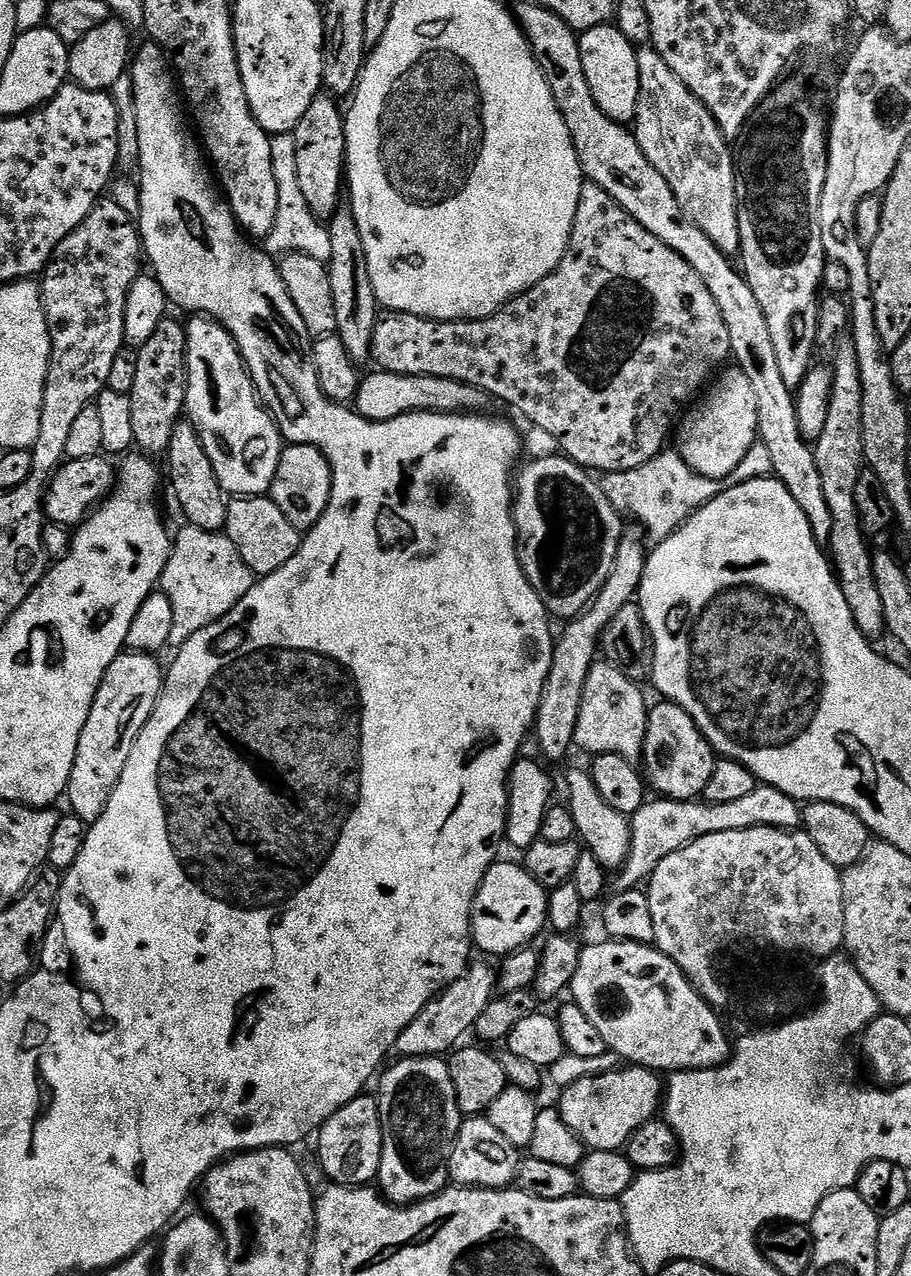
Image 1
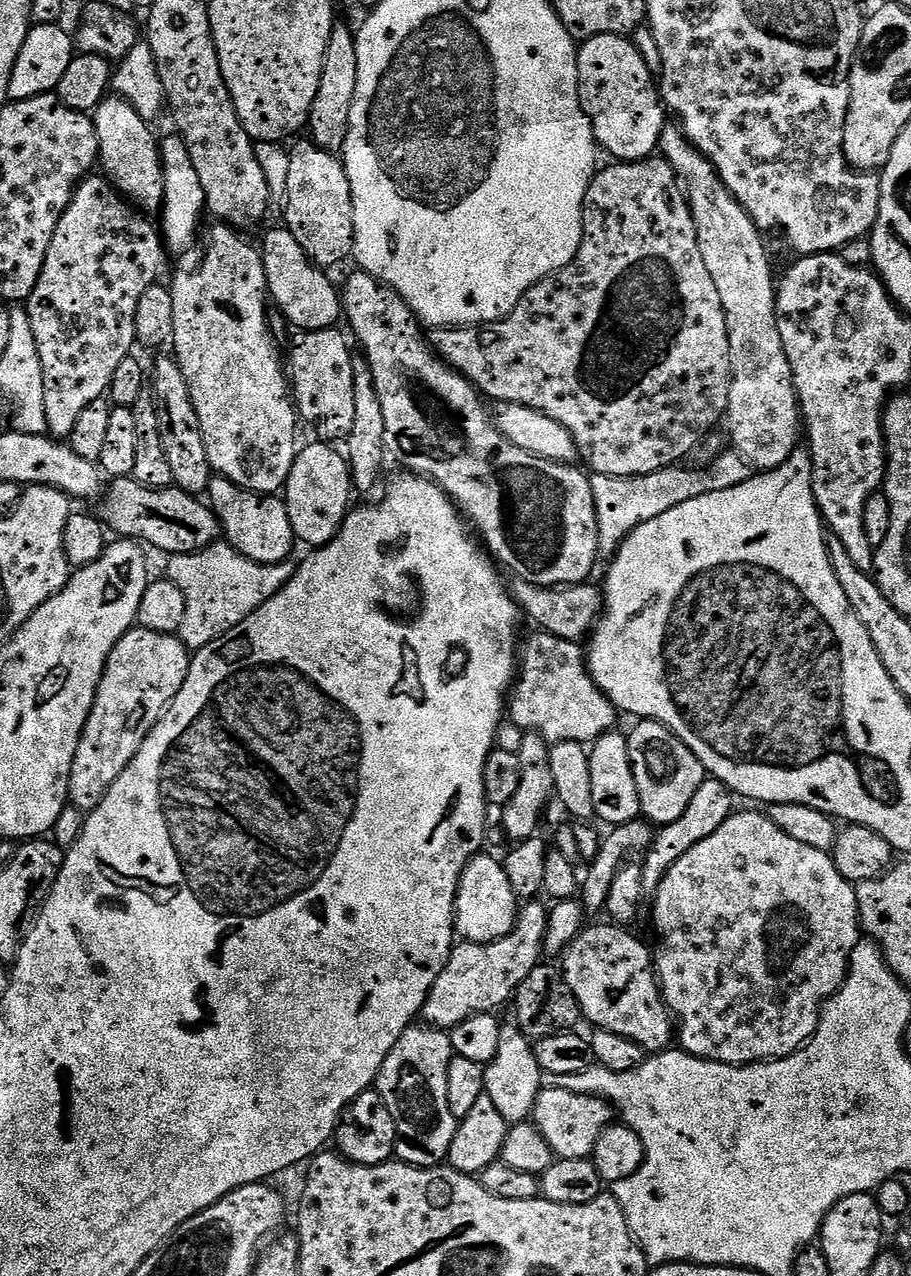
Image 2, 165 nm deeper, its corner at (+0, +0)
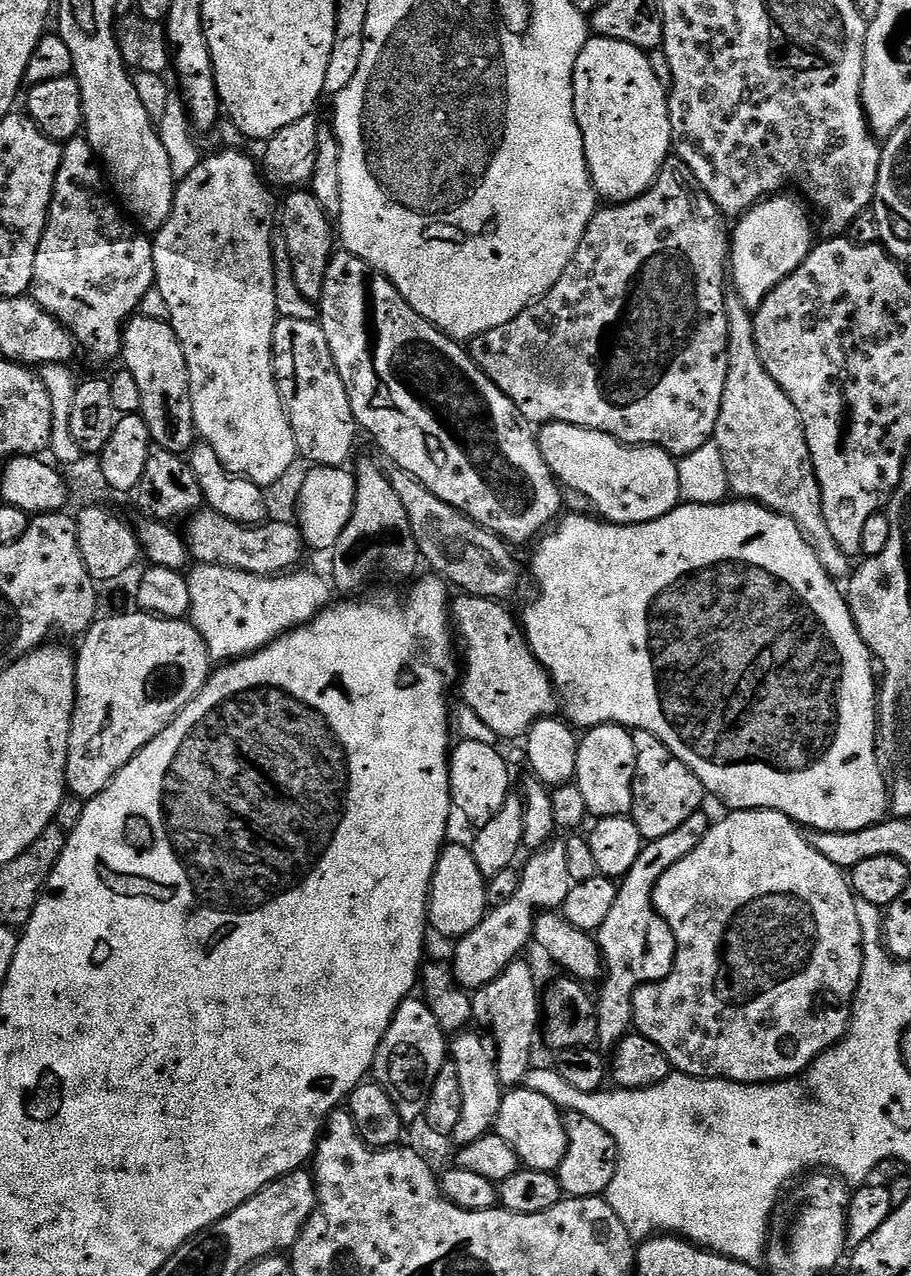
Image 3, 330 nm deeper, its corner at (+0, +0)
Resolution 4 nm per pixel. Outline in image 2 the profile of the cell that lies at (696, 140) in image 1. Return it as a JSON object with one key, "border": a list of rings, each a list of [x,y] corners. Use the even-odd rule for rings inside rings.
{"border":[[[665,127],[660,135],[658,152],[676,172],[676,179],[680,181],[684,195],[688,198],[698,234],[698,250],[702,250],[702,262],[706,262],[706,270],[710,270],[710,278],[714,278],[718,298],[722,298],[722,310],[726,314],[732,371],[726,425],[728,424],[728,432],[732,435],[731,447],[753,469],[777,468],[790,458],[790,454],[801,443],[802,413],[796,398],[796,388],[792,384],[790,362],[786,358],[786,350],[782,346],[782,338],[776,326],[777,285],[774,283],[774,276],[772,280],[772,264],[768,261],[767,250],[764,249],[765,237],[744,208],[726,190],[720,176],[712,169],[712,164],[685,138],[679,127]]]}

